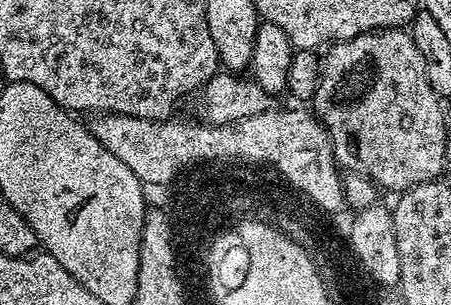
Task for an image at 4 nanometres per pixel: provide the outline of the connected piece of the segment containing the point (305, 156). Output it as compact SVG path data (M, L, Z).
M270 109L225 126L188 127L185 123L174 121L97 113L90 118L93 120L88 120L87 126L99 145L115 153L115 157L119 157L119 161L123 161L139 180L164 181L172 171L190 160L215 155L250 156L252 159L276 160L276 166L281 168L285 177L290 177L293 185L300 184L300 187L307 188L318 203L337 207L341 201L337 179L342 172L337 158L333 156L330 140L323 134L323 123L316 118L320 119L309 109Z

